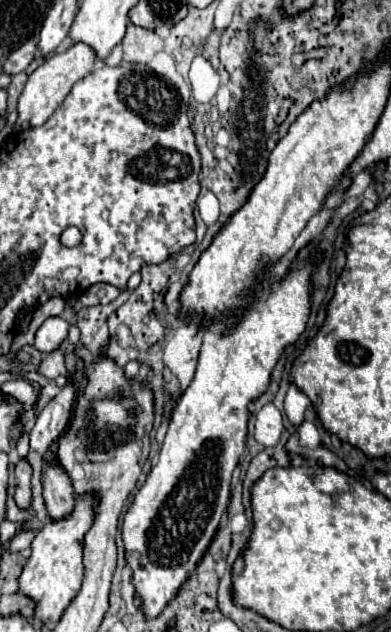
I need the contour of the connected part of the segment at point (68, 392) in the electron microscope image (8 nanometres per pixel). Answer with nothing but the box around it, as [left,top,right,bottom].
[29,381,75,513]

